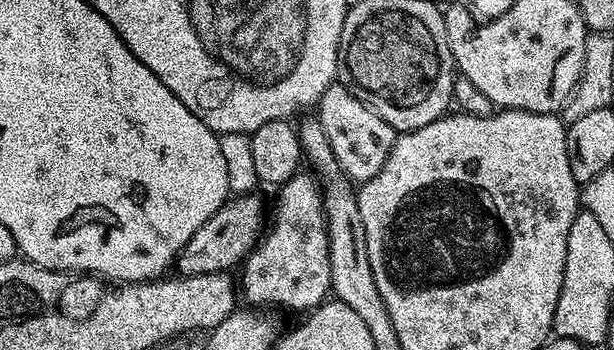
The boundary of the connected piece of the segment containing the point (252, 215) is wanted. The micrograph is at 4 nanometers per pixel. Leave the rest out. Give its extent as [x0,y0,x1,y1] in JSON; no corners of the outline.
[175,194,267,276]

